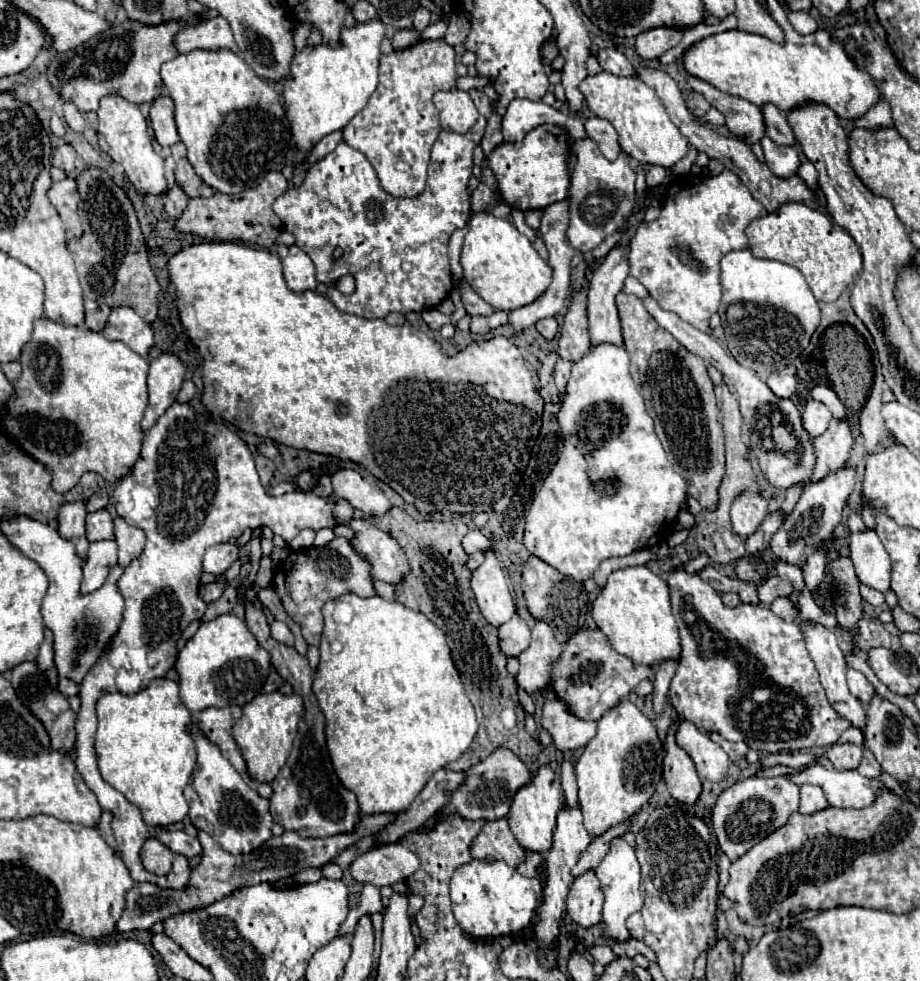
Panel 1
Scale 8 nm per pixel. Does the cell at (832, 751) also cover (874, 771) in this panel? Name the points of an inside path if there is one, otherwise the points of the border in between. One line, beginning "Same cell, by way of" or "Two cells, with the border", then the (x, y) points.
Two cells, with the border (857, 769), (858, 765), (860, 765), (860, 761), (862, 760), (863, 746)

